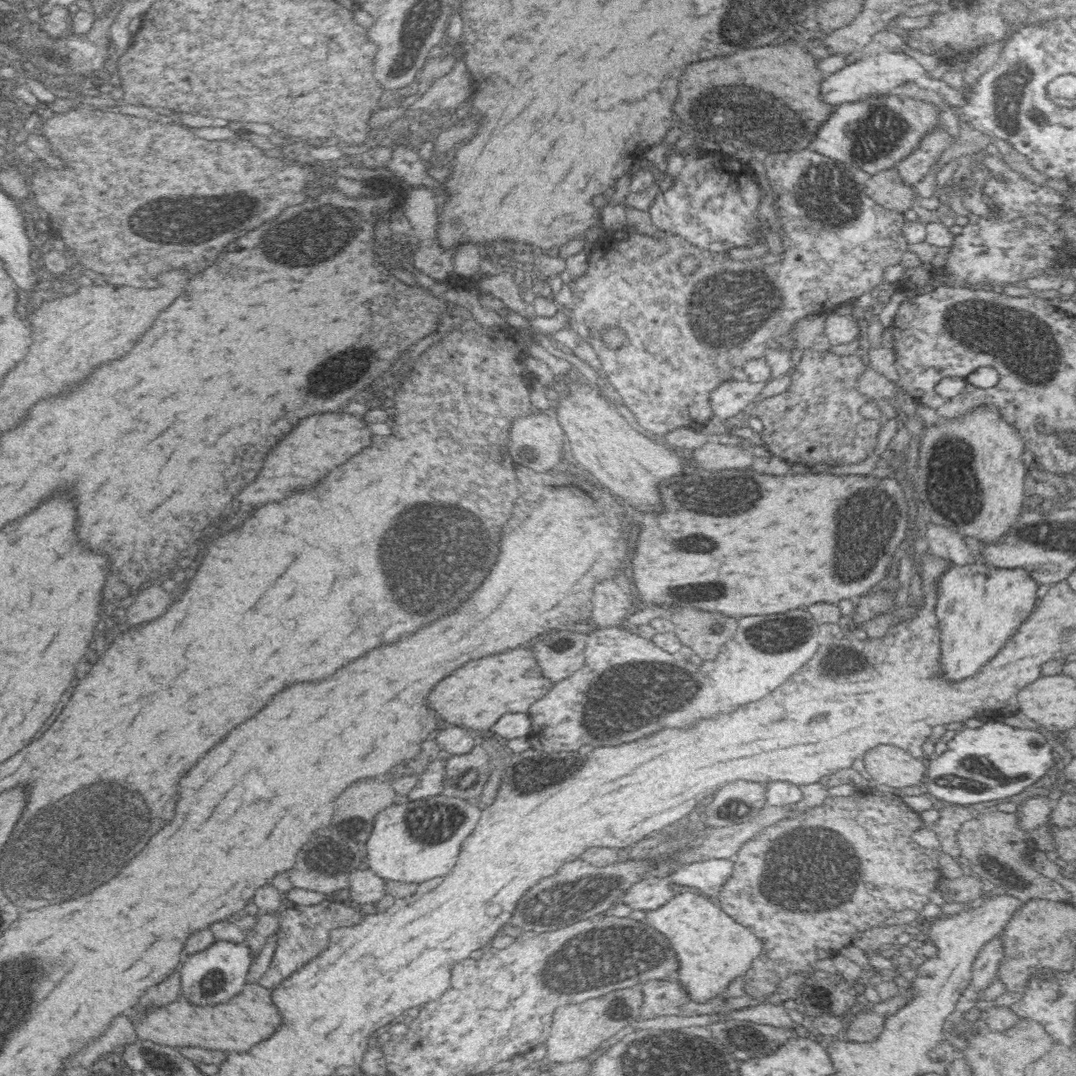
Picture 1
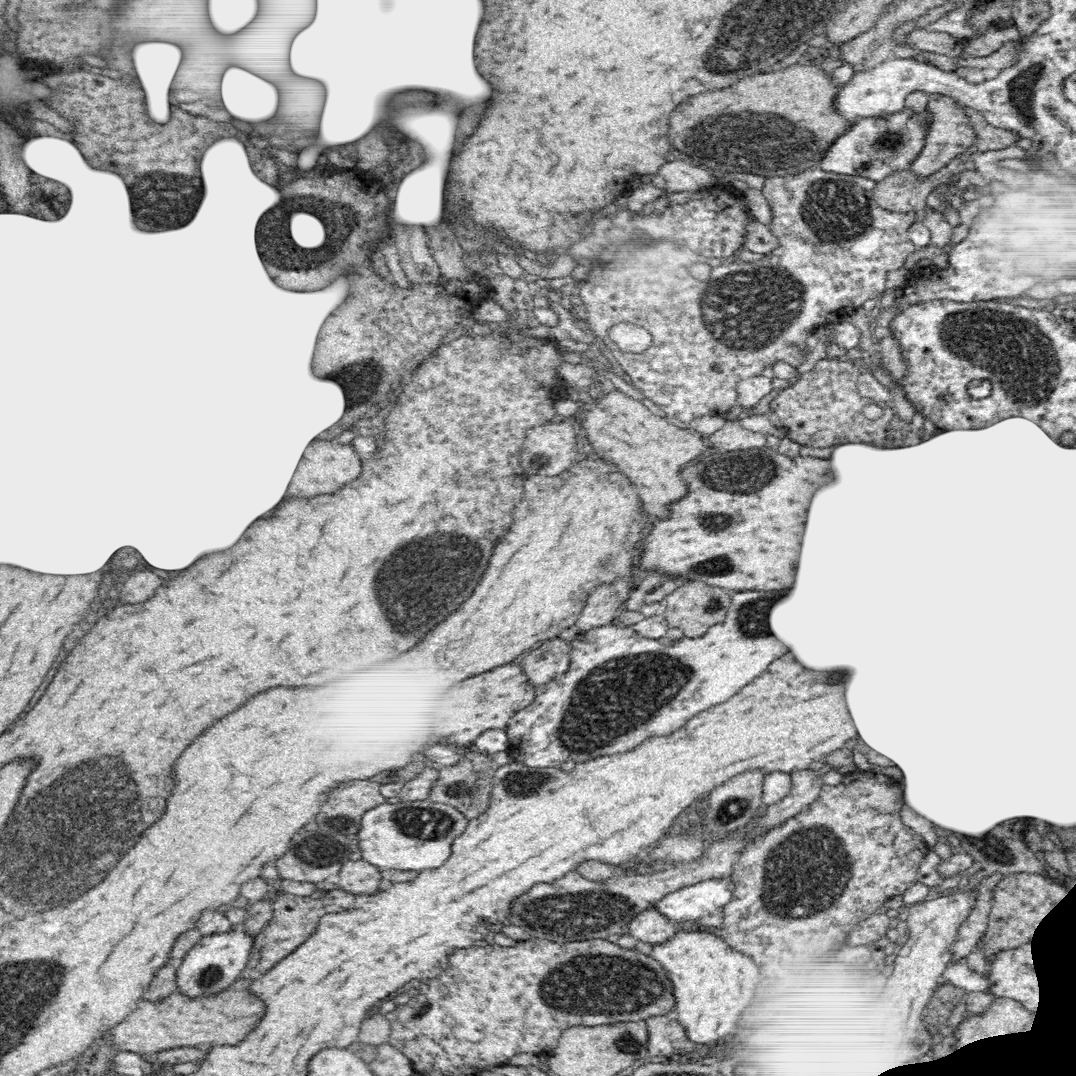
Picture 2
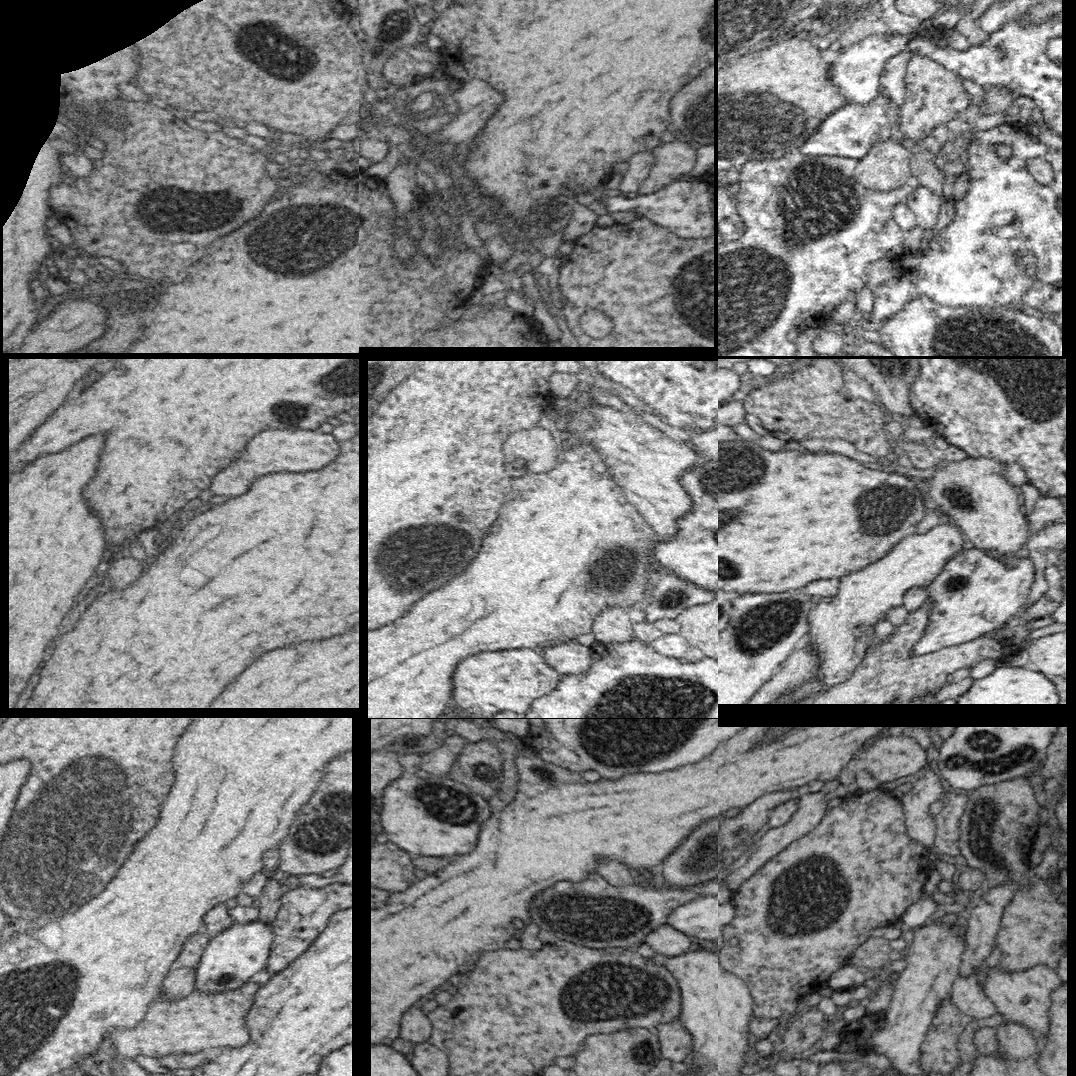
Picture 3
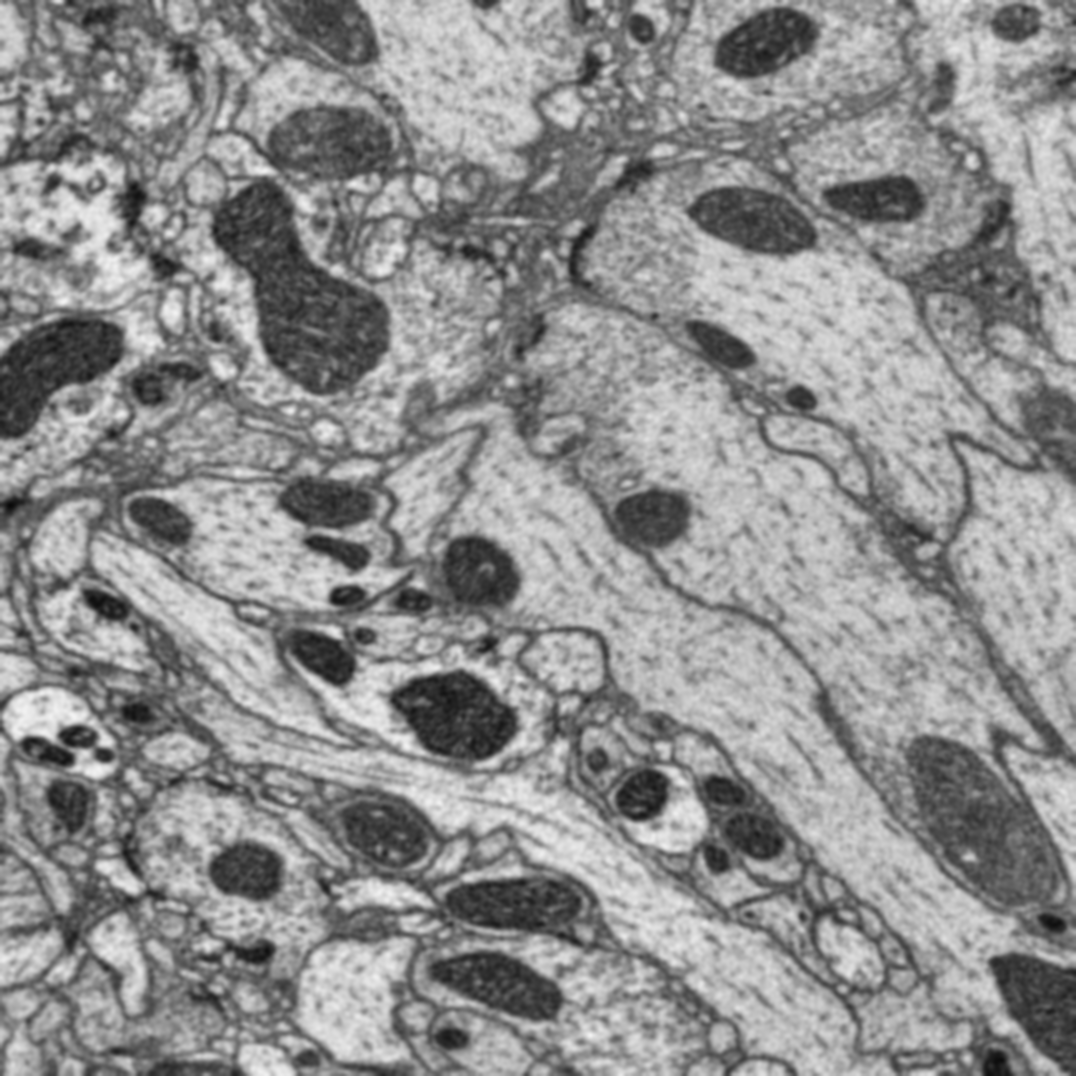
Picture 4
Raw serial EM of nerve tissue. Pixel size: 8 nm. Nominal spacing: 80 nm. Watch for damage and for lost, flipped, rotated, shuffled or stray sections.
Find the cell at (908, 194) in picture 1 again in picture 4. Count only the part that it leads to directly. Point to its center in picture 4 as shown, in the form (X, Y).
(204, 183)

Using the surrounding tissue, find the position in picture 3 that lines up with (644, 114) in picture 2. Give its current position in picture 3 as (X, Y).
(642, 99)

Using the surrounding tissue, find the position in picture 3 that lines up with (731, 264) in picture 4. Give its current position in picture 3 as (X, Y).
(337, 283)

